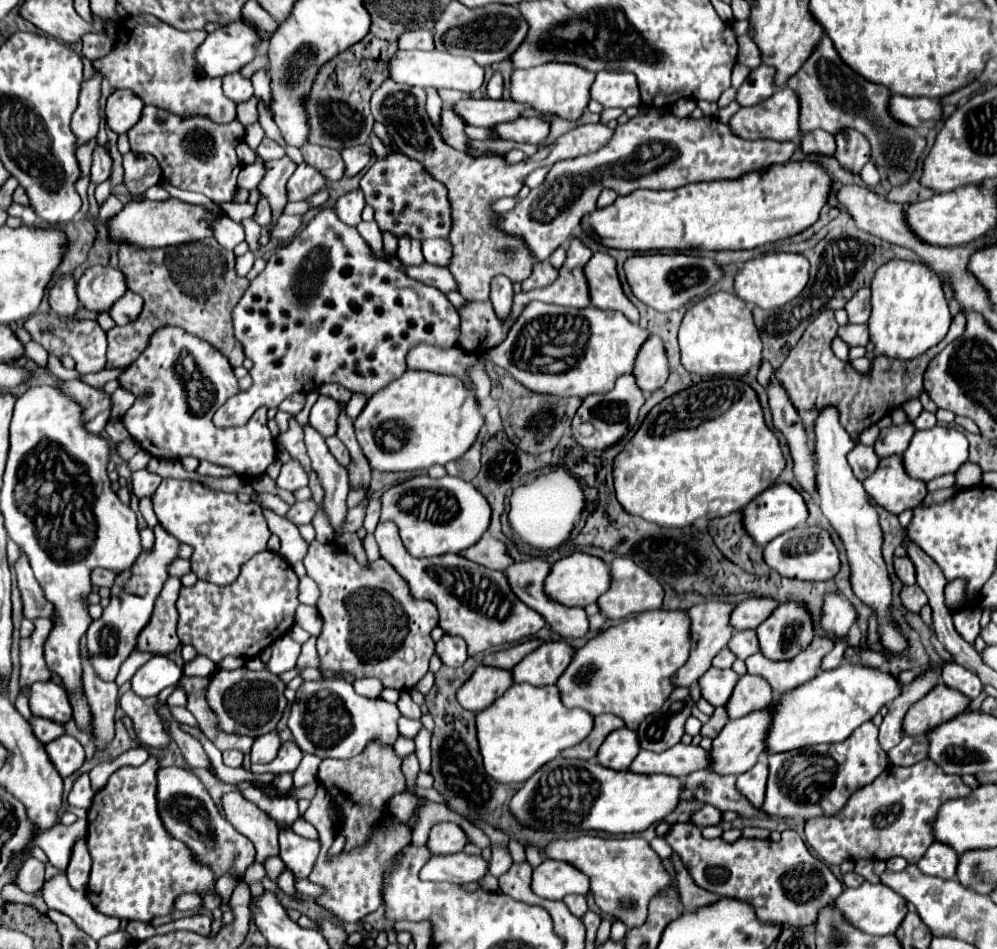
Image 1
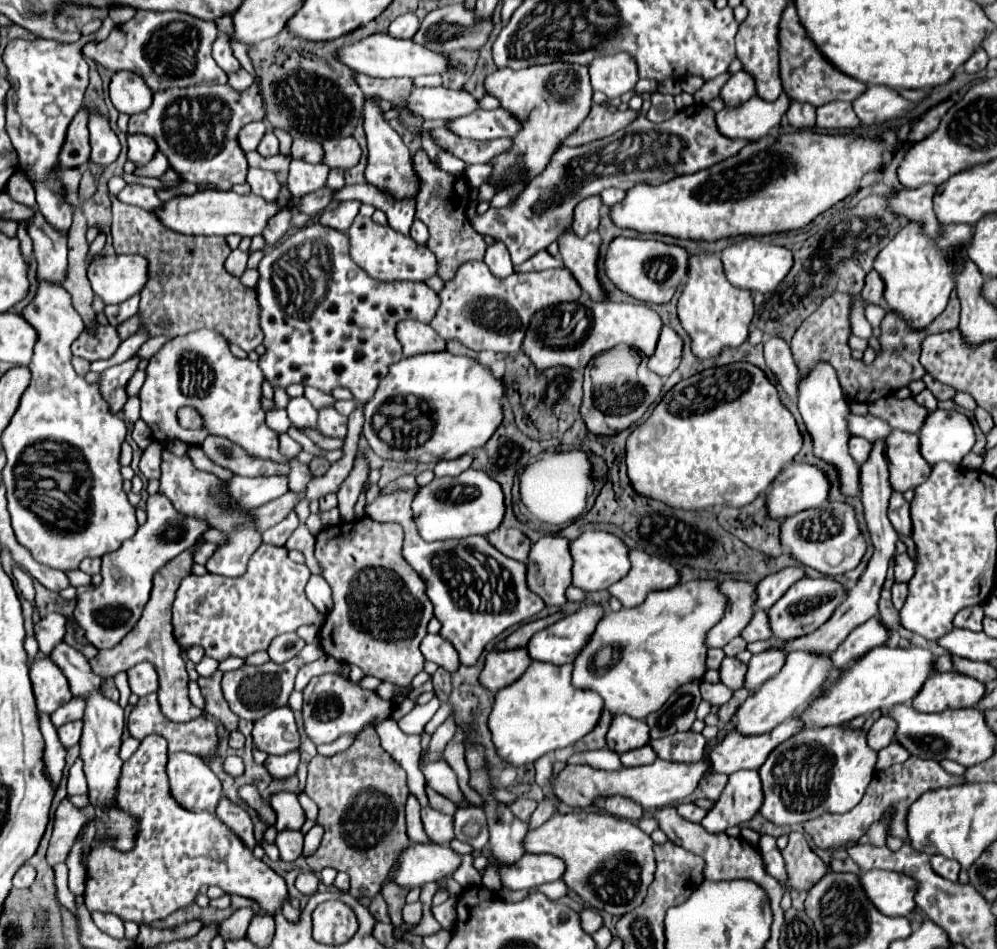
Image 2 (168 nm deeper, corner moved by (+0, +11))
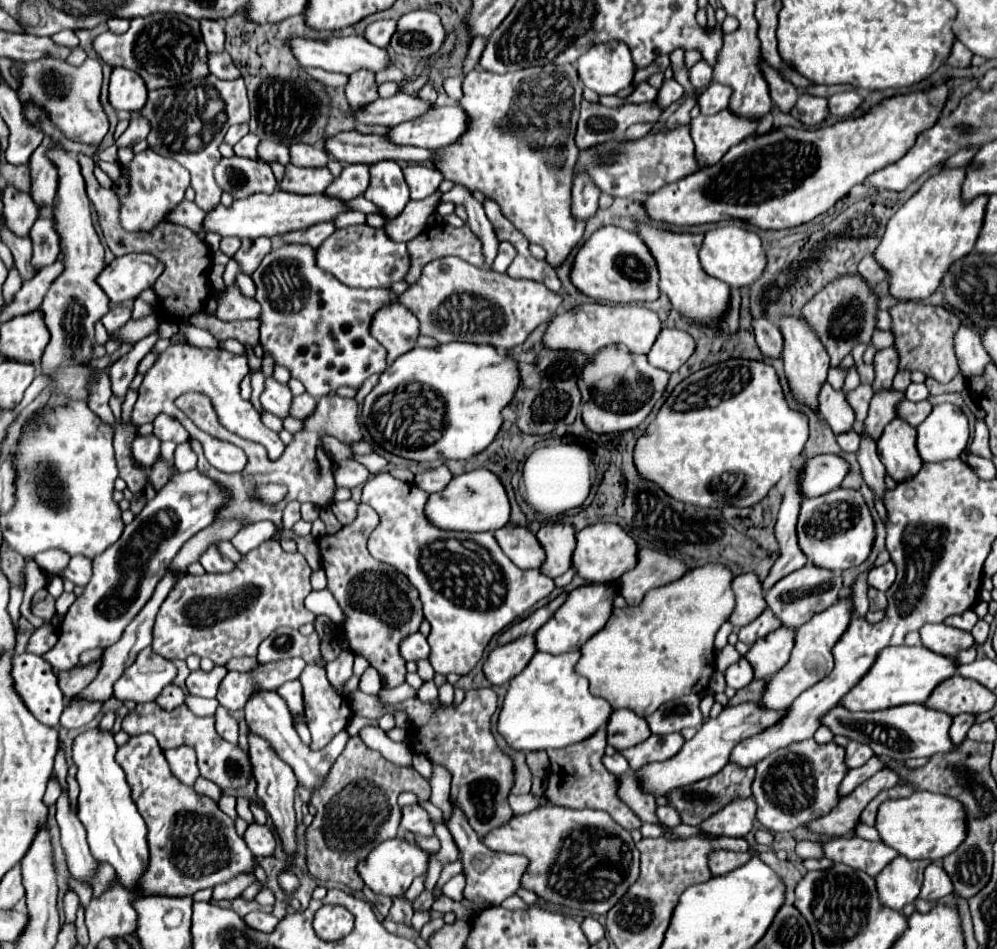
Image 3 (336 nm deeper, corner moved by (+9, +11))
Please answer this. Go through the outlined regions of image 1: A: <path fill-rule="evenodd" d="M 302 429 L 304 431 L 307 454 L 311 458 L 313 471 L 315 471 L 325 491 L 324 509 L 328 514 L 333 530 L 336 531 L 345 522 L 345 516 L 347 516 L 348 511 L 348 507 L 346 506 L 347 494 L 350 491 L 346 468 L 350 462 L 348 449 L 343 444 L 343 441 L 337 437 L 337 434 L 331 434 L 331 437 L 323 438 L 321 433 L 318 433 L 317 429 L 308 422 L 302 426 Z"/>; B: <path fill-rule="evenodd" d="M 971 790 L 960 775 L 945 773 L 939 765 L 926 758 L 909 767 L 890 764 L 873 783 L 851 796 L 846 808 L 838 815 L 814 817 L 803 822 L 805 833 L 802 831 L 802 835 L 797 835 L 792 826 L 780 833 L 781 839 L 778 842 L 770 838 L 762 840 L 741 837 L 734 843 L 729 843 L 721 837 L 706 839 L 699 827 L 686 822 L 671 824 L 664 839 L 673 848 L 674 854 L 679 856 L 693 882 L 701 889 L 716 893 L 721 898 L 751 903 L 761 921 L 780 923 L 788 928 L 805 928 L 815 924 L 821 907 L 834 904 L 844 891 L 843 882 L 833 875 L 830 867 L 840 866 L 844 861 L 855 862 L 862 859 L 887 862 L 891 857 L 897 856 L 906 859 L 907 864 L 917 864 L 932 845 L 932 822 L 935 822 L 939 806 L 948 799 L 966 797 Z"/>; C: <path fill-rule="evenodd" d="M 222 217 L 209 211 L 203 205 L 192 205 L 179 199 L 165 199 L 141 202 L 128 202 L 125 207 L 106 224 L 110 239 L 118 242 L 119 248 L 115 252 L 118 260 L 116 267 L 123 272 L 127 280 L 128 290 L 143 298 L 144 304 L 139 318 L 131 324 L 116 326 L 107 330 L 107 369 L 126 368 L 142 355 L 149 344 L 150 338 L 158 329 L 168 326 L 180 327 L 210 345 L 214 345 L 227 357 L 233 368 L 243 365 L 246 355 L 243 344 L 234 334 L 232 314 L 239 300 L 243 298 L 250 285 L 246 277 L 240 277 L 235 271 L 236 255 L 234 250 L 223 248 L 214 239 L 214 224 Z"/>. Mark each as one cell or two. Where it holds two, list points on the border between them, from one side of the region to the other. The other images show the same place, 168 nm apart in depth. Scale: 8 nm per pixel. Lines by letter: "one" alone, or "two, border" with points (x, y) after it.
A: two, border (326, 438), (325, 442), (330, 454), (340, 464), (345, 466)
B: two, border (802, 834), (808, 848), (829, 867)
C: two, border (213, 238), (153, 248), (143, 248), (128, 241), (118, 242)

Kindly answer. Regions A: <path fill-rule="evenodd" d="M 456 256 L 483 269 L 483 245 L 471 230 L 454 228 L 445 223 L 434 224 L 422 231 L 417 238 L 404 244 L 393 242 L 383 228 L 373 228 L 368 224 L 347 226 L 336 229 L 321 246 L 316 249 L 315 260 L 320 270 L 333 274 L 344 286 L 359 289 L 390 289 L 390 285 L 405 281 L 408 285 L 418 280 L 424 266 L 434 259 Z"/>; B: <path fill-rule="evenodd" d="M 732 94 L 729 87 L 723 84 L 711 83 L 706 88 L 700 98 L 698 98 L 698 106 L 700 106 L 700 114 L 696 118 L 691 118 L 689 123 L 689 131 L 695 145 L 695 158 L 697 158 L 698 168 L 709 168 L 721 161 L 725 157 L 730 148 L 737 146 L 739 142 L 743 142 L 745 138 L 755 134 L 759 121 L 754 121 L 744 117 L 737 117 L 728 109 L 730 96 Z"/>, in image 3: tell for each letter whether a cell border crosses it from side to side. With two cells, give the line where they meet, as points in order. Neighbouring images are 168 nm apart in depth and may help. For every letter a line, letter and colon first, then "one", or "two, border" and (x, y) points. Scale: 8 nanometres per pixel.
A: two, border (406, 244), (409, 268), (403, 280)
B: two, border (727, 109), (722, 109), (709, 115), (700, 113)

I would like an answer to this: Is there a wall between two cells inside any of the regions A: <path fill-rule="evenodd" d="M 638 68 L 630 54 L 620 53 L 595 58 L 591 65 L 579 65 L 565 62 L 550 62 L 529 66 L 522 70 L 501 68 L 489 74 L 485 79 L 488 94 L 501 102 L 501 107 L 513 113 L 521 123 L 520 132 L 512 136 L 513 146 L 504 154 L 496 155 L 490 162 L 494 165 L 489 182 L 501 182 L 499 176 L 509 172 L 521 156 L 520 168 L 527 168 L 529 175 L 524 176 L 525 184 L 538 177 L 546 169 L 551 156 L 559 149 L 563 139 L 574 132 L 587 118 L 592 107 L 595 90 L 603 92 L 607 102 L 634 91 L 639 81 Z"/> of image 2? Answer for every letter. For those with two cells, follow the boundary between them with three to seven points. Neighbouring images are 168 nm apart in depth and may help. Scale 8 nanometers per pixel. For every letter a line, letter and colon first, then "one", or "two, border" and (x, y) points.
A: two, border (588, 65), (589, 83), (594, 90)

